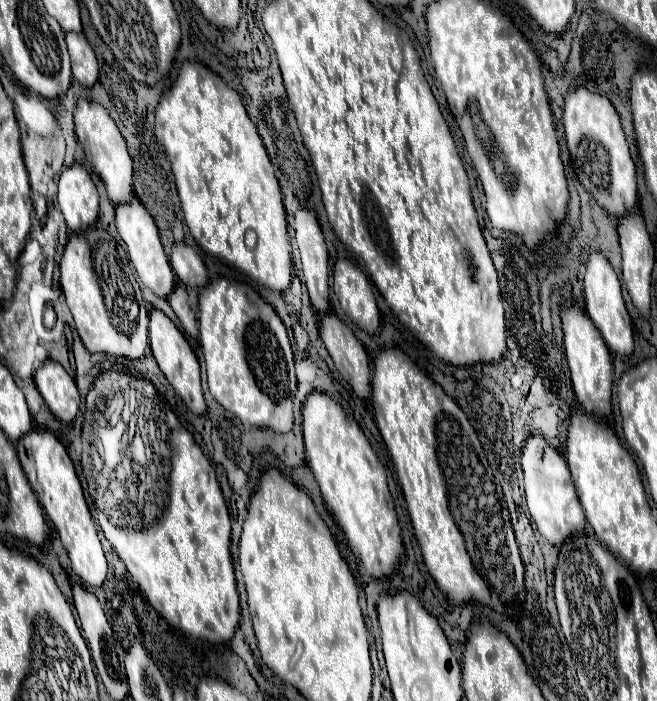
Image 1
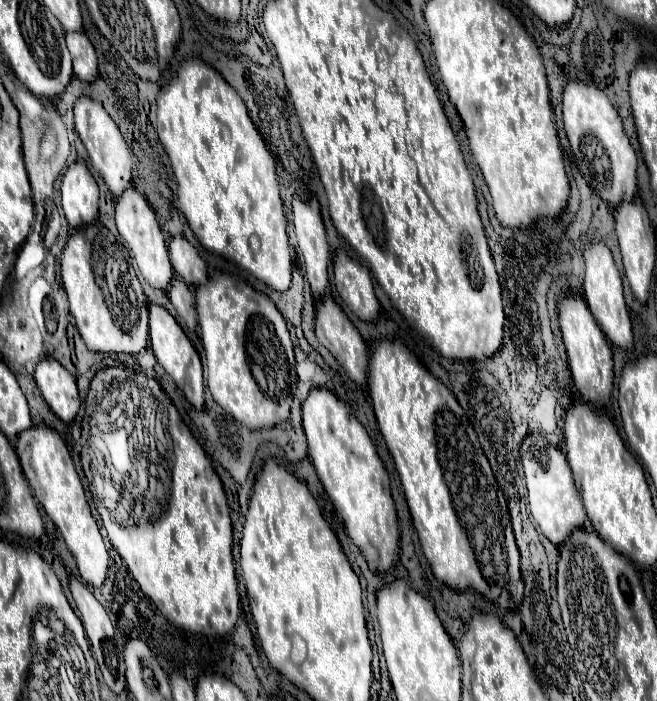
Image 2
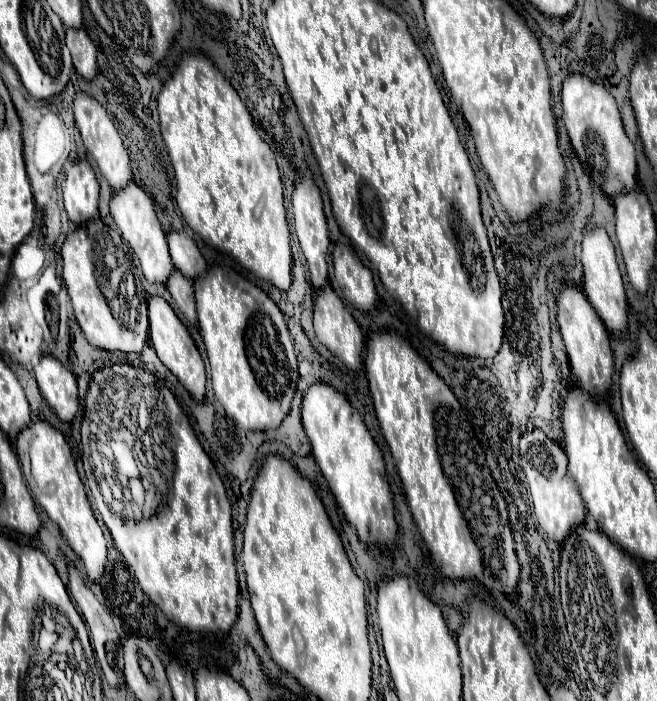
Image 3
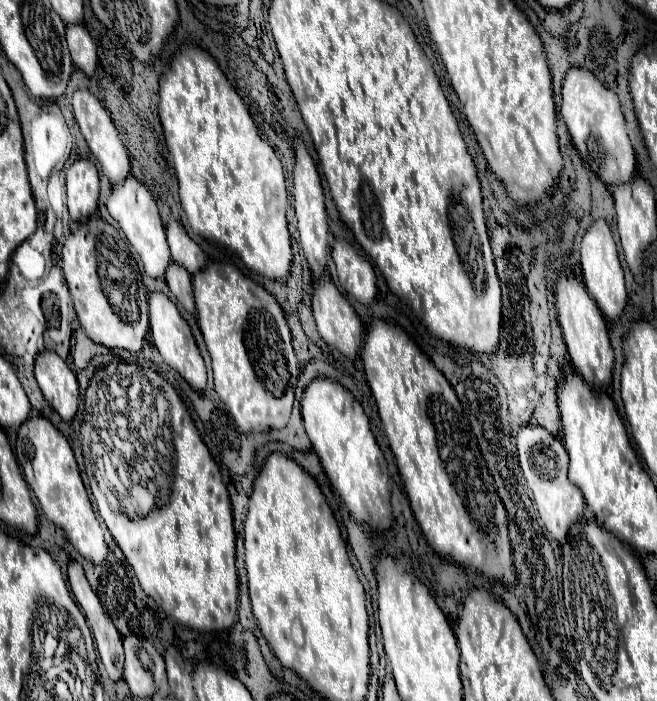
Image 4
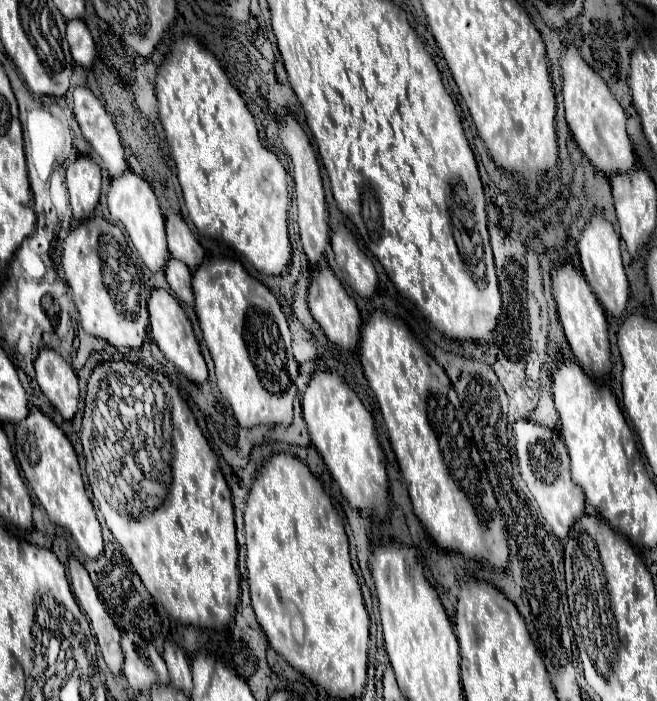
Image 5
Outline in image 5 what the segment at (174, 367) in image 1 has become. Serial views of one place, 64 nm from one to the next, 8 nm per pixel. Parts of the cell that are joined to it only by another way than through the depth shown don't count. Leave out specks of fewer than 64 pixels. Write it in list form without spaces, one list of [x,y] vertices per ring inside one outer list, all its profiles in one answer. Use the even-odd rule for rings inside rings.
[[[152,290],[150,300],[148,300],[148,312],[150,312],[150,336],[158,344],[166,360],[172,362],[178,368],[178,372],[182,372],[194,384],[204,384],[208,378],[206,362],[200,354],[200,344],[194,336],[192,324],[188,316],[184,314],[182,306],[176,302],[176,298],[172,298],[166,290]]]

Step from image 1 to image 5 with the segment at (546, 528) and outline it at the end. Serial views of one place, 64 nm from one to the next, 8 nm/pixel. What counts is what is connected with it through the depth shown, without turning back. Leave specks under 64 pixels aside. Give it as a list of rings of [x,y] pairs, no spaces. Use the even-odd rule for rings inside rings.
[[[520,420],[514,424],[514,434],[516,434],[516,452],[520,460],[520,474],[538,502],[540,514],[544,516],[546,524],[552,528],[552,532],[564,540],[574,526],[576,520],[582,518],[584,514],[584,492],[570,480],[570,458],[568,450],[564,446],[562,436],[556,430],[544,428],[540,424],[532,424],[528,420]]]

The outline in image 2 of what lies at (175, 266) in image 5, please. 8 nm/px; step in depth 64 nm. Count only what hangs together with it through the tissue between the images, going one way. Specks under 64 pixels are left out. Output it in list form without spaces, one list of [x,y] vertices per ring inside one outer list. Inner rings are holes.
[[[176,276],[168,288],[168,298],[174,304],[178,316],[184,320],[184,324],[188,326],[190,332],[196,332],[196,310],[194,310],[194,298],[192,292],[188,288],[188,284]]]

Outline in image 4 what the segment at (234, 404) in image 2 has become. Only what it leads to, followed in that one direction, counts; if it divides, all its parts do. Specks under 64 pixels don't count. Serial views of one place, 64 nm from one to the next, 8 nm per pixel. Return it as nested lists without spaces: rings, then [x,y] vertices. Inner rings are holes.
[[[213,261],[202,272],[194,274],[192,284],[196,296],[198,326],[202,330],[204,342],[212,358],[214,390],[224,402],[228,414],[234,418],[242,432],[264,432],[272,428],[284,428],[292,412],[300,364],[292,348],[290,328],[276,298],[268,294],[262,286],[258,286],[254,280],[244,276],[236,266],[221,261]]]

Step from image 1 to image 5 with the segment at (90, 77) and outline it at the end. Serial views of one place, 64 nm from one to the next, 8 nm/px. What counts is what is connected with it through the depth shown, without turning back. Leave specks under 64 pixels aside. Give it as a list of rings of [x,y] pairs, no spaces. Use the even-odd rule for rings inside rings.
[[[68,20],[66,22],[66,40],[70,44],[72,58],[78,66],[92,68],[96,58],[96,46],[90,36],[90,30],[82,20]]]

